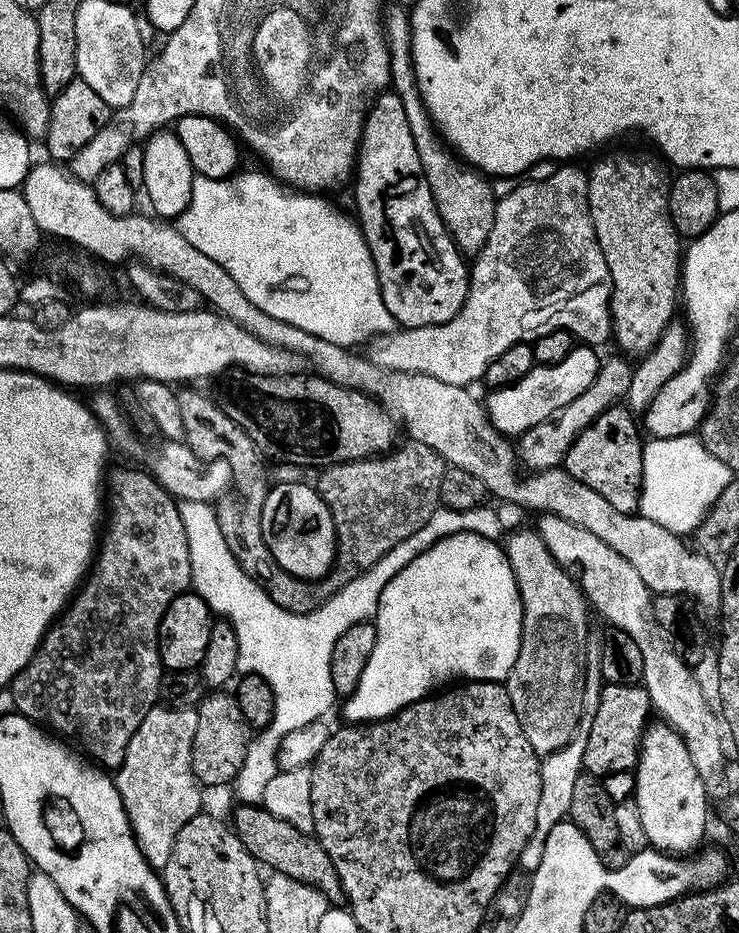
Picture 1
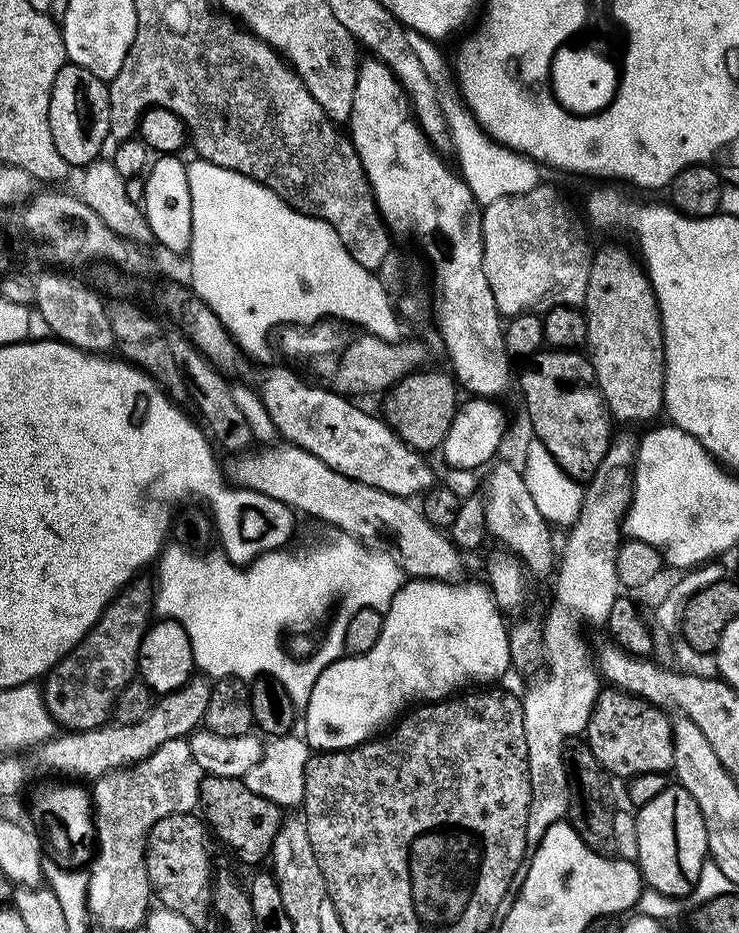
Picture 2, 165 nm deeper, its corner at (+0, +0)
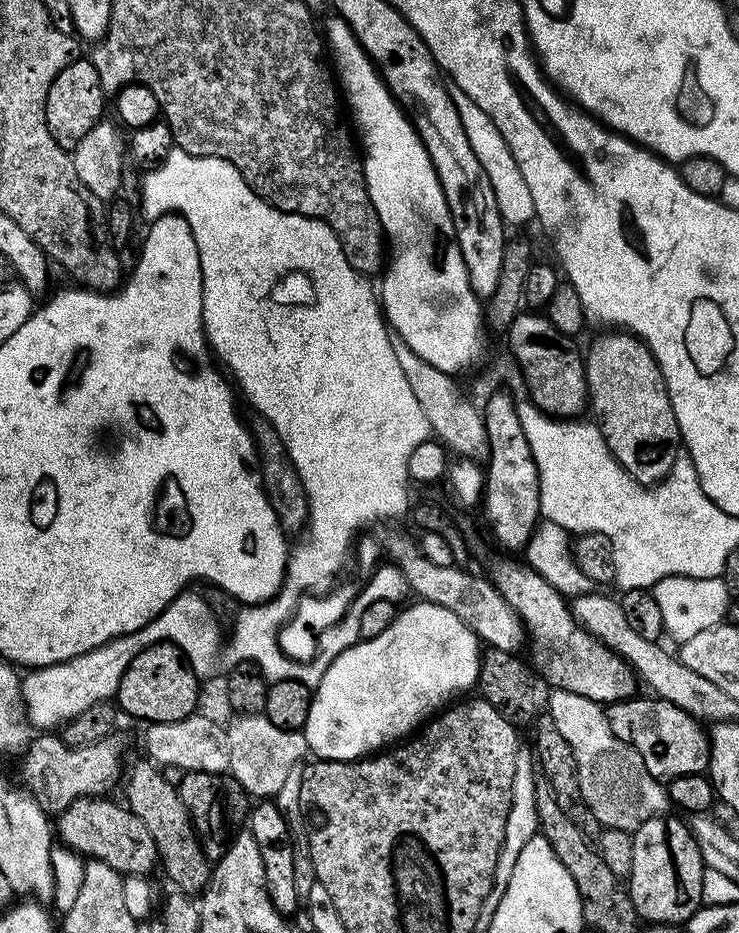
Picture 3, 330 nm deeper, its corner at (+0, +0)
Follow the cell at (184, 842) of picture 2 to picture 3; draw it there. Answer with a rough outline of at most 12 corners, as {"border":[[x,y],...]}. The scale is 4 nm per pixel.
{"border":[[112,798],[59,813],[59,843],[121,874],[158,864],[146,826]]}

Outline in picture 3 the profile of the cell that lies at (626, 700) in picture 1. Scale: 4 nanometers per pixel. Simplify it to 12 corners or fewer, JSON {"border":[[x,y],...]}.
{"border":[[665,700],[604,708],[661,782],[707,773],[705,725]]}

